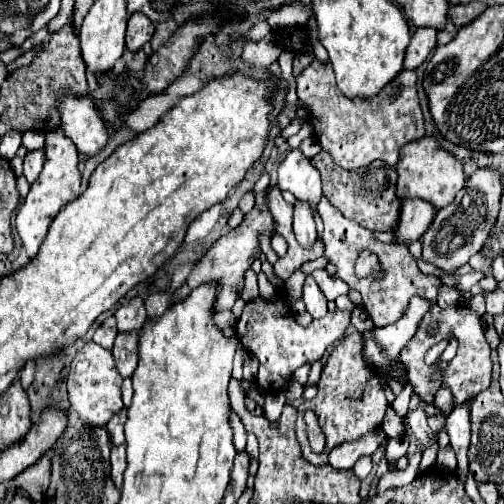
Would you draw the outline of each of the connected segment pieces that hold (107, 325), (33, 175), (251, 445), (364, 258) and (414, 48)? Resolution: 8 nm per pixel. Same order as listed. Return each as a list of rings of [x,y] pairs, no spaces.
[[[107,317],[99,327],[97,331],[93,333],[93,341],[105,349],[111,349],[113,347],[113,341],[115,341],[115,335],[117,335],[117,327],[115,327],[115,317]]]
[[[45,149],[29,151],[29,153],[25,155],[23,163],[25,163],[25,171],[23,171],[23,175],[27,177],[29,183],[33,183],[33,181],[39,177],[41,169],[43,169],[43,163],[45,163]]]
[[[253,433],[247,434],[246,452],[249,455],[249,475],[255,475],[258,469],[259,444]]]
[[[362,251],[355,261],[355,275],[357,277],[365,277],[365,275],[383,277],[383,270],[379,265],[377,256],[370,251]]]
[[[421,27],[413,33],[405,55],[405,69],[417,69],[427,59],[427,55],[435,47],[435,37],[437,37],[437,31],[429,27]]]

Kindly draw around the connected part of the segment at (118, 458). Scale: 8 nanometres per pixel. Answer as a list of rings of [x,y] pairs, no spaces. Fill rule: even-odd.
[[[125,443],[115,445],[111,449],[111,477],[115,481],[115,487],[123,487],[123,471],[125,471]]]

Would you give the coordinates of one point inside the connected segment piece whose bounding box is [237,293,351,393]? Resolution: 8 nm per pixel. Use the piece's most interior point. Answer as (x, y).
(267, 329)

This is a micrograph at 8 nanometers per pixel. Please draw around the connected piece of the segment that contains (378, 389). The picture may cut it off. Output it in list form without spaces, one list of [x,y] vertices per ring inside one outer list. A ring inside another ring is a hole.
[[[353,331],[341,343],[335,345],[335,349],[329,353],[327,361],[323,363],[321,379],[317,383],[317,395],[311,401],[303,401],[297,409],[299,411],[297,441],[301,445],[301,455],[311,465],[317,465],[317,467],[327,465],[327,455],[333,447],[347,443],[347,441],[355,441],[355,439],[363,437],[365,433],[377,429],[383,423],[385,409],[387,409],[387,399],[385,399],[385,393],[383,393],[383,385],[381,385],[375,369],[371,365],[367,365],[367,361],[363,359],[363,337],[361,337],[361,333]],[[307,409],[315,411],[317,417],[319,417],[319,425],[321,425],[325,437],[327,437],[325,453],[317,455],[309,449],[307,433],[305,433],[305,421],[303,421],[303,413]]]

